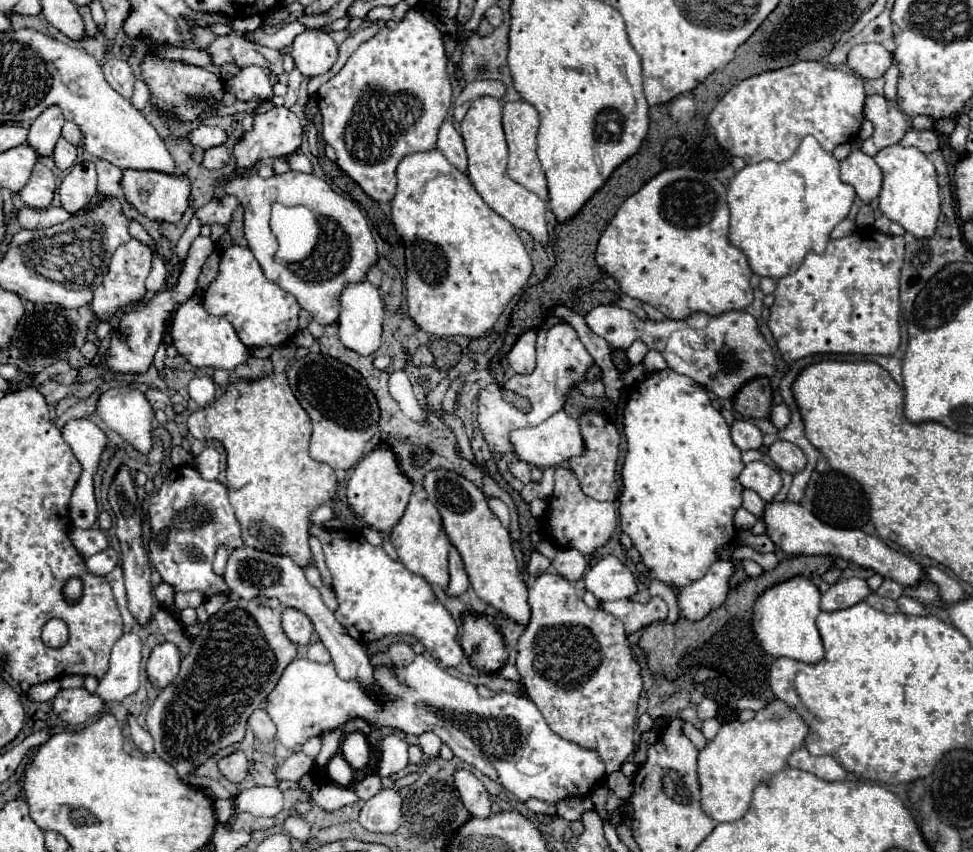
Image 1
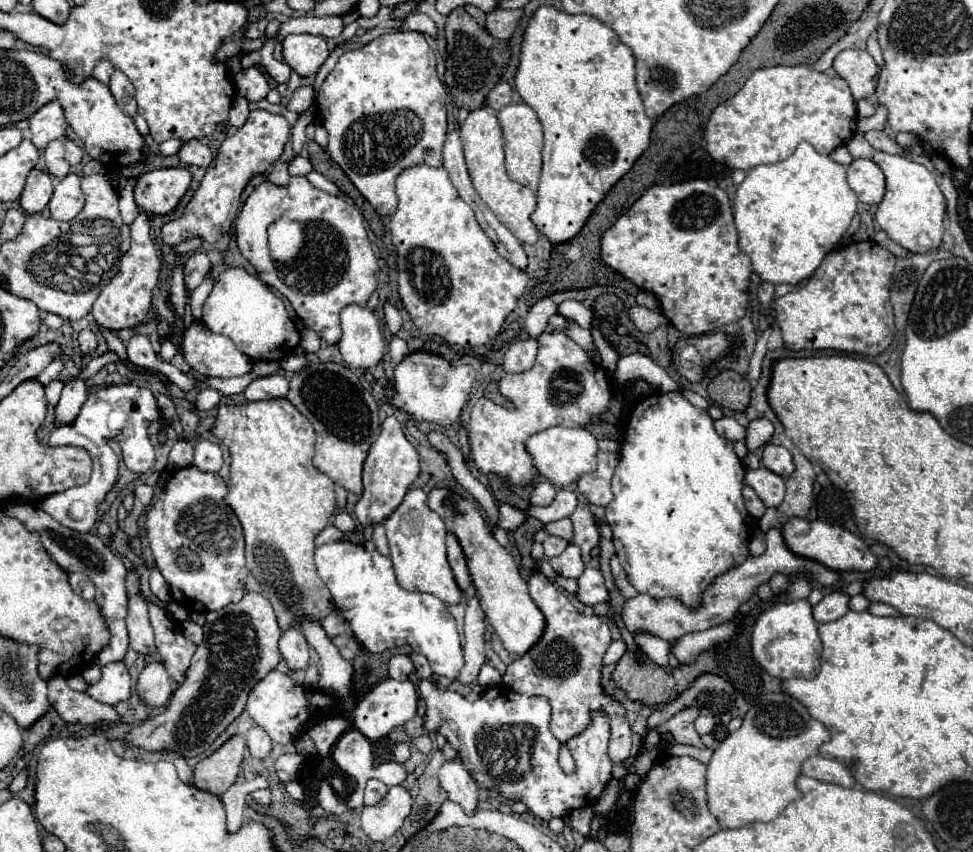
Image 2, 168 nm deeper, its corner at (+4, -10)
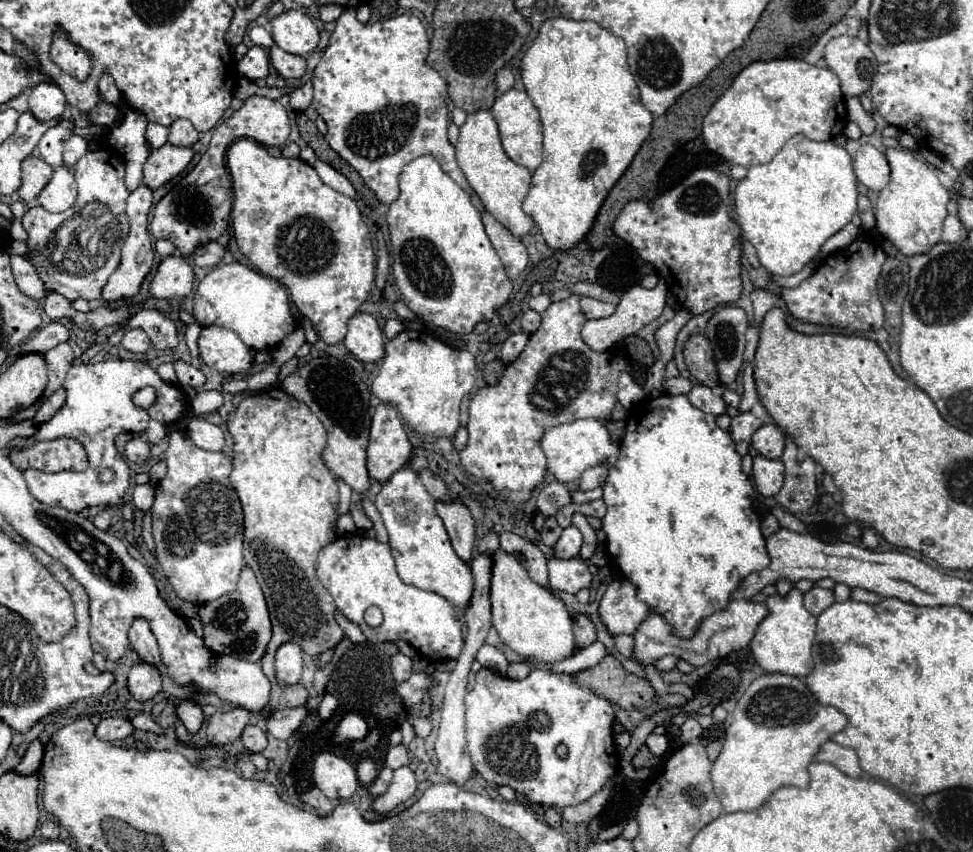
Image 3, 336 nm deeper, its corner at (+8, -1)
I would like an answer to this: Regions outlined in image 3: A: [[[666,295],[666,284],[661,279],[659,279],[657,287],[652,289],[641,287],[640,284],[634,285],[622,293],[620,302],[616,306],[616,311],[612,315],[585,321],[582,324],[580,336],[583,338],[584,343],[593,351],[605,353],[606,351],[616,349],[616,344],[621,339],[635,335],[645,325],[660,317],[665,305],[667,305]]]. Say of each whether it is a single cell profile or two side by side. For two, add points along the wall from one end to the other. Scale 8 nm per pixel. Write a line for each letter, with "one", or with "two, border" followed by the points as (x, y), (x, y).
A: one

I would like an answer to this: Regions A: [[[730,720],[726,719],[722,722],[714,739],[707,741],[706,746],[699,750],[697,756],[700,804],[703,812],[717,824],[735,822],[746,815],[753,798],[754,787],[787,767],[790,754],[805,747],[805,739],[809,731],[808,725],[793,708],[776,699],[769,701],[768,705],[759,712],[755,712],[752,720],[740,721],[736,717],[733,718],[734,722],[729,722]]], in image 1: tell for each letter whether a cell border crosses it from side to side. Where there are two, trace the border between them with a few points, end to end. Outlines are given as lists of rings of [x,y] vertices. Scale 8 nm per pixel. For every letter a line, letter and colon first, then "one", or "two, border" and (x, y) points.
A: one

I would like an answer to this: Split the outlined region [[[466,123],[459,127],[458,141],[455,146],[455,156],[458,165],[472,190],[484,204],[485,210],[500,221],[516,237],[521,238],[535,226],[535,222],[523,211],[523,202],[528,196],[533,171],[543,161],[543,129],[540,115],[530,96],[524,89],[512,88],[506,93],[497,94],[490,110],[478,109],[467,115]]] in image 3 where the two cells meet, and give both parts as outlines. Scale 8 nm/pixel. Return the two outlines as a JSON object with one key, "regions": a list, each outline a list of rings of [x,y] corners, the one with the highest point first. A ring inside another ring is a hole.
{"regions":[[[[512,88],[506,93],[497,94],[492,108],[489,110],[496,119],[502,148],[507,157],[517,165],[533,172],[543,161],[543,129],[540,115],[530,96],[524,89]]],[[[478,109],[467,115],[466,123],[459,127],[455,156],[458,165],[472,190],[484,204],[485,210],[500,221],[516,237],[521,238],[535,226],[535,222],[523,211],[523,202],[528,196],[533,172],[517,165],[507,157],[502,148],[499,128],[492,112]]]]}

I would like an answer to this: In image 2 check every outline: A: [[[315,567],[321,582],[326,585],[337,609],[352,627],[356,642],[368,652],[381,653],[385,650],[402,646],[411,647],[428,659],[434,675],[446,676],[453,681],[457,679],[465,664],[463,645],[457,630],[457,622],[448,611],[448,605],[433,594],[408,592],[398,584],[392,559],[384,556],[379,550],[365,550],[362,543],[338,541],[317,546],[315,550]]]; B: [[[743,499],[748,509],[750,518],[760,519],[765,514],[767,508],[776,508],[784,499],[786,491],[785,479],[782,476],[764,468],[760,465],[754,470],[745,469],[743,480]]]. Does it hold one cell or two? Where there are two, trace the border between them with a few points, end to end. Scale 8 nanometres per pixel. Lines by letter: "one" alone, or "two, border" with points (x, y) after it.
A: one
B: two, border (744, 485), (749, 485), (767, 507)

